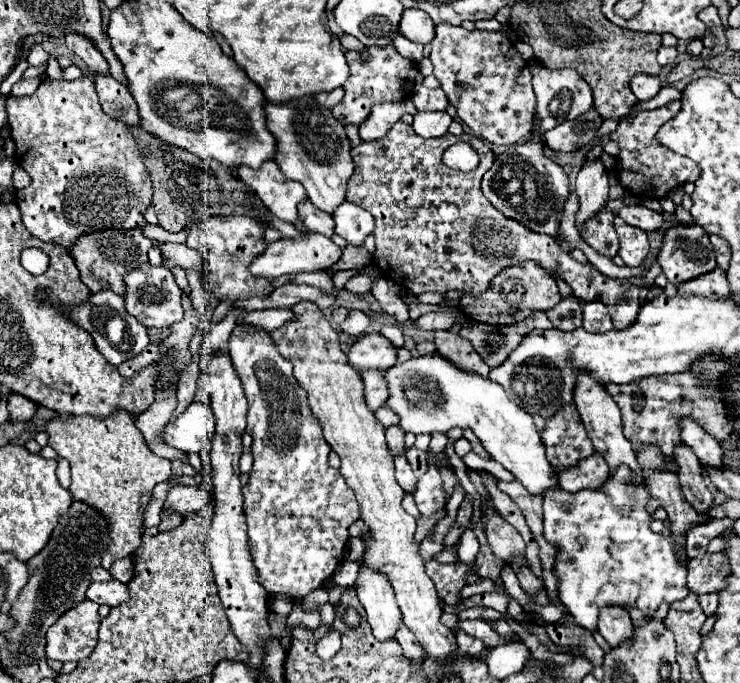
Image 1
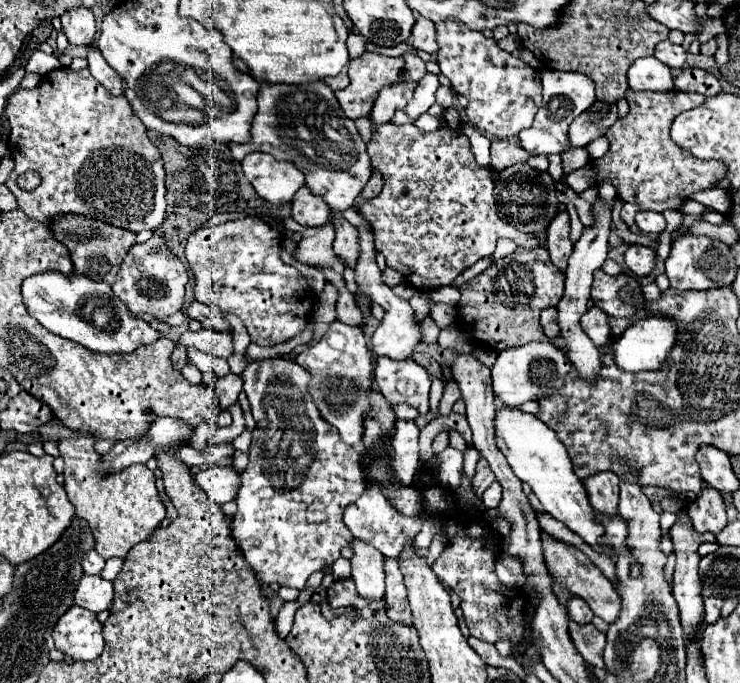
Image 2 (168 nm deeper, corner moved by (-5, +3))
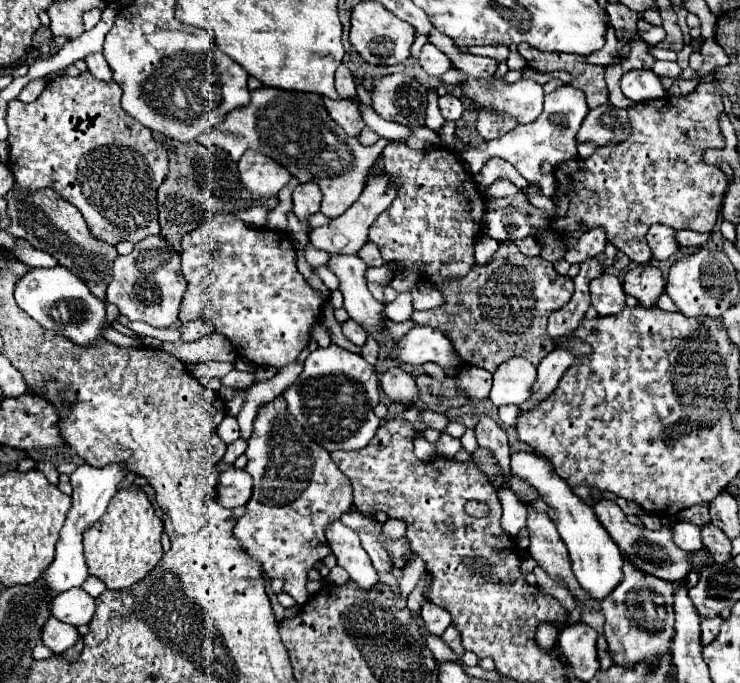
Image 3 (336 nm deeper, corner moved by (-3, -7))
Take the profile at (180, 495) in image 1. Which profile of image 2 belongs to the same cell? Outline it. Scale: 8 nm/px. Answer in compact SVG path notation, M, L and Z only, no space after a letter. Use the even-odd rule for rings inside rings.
M210 465L208 469L198 471L194 475L194 481L218 505L222 505L226 501L232 501L236 497L238 489L240 489L240 477L238 477L238 473L232 467Z

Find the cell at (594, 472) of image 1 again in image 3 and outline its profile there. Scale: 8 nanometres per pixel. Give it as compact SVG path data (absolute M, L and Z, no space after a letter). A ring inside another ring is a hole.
M606 499L600 503L594 503L594 513L600 519L600 523L604 525L604 529L610 533L614 543L620 547L624 557L630 559L634 563L634 567L638 567L640 571L646 571L648 575L666 579L670 583L678 583L678 579L686 579L688 573L692 571L692 561L690 561L688 553L682 551L680 547L676 547L676 543L672 539L670 521L662 521L662 529L658 529L658 531L642 529L638 525L632 525L614 501L606 501ZM640 539L644 539L644 543L640 543Z

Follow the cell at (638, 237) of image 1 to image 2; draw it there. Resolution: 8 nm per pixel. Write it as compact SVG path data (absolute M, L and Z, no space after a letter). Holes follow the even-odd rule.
M628 245L626 253L624 253L624 259L626 259L626 265L630 271L634 271L636 275L650 275L652 269L654 269L654 251L650 247L644 247L644 245Z

